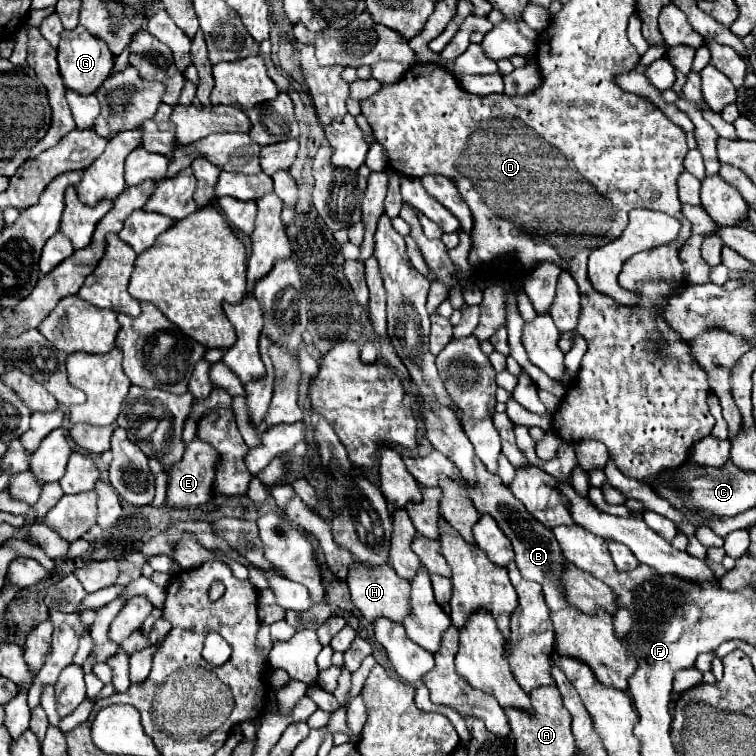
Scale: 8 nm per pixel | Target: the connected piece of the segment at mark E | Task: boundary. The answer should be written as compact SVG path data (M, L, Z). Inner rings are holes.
M194 438L182 460L176 464L162 464L162 472L168 476L168 490L166 490L166 506L170 508L192 508L192 506L200 506L206 504L211 499L212 482L215 478L214 464L218 460L218 454L212 446L208 446L206 442Z

